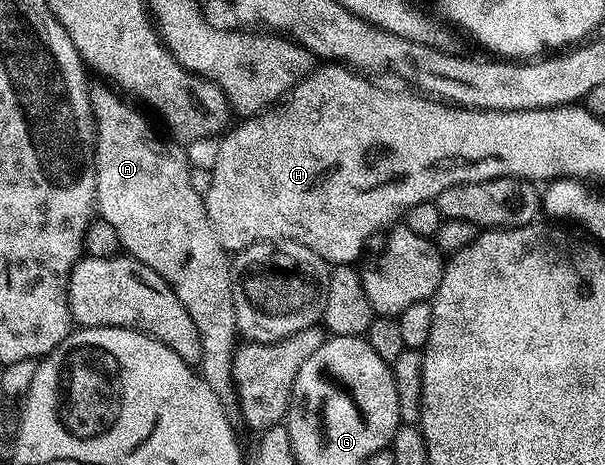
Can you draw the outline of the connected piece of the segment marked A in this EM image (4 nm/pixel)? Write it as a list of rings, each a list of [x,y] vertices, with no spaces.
[[[106,87],[89,88],[90,111],[94,115],[97,214],[116,229],[119,248],[164,277],[172,293],[180,297],[180,305],[188,309],[188,317],[192,317],[200,333],[202,379],[212,385],[212,393],[222,403],[233,404],[232,361],[234,339],[239,334],[231,256],[220,245],[212,221],[208,221],[206,201],[203,192],[194,188],[185,150],[161,143],[145,117]]]

